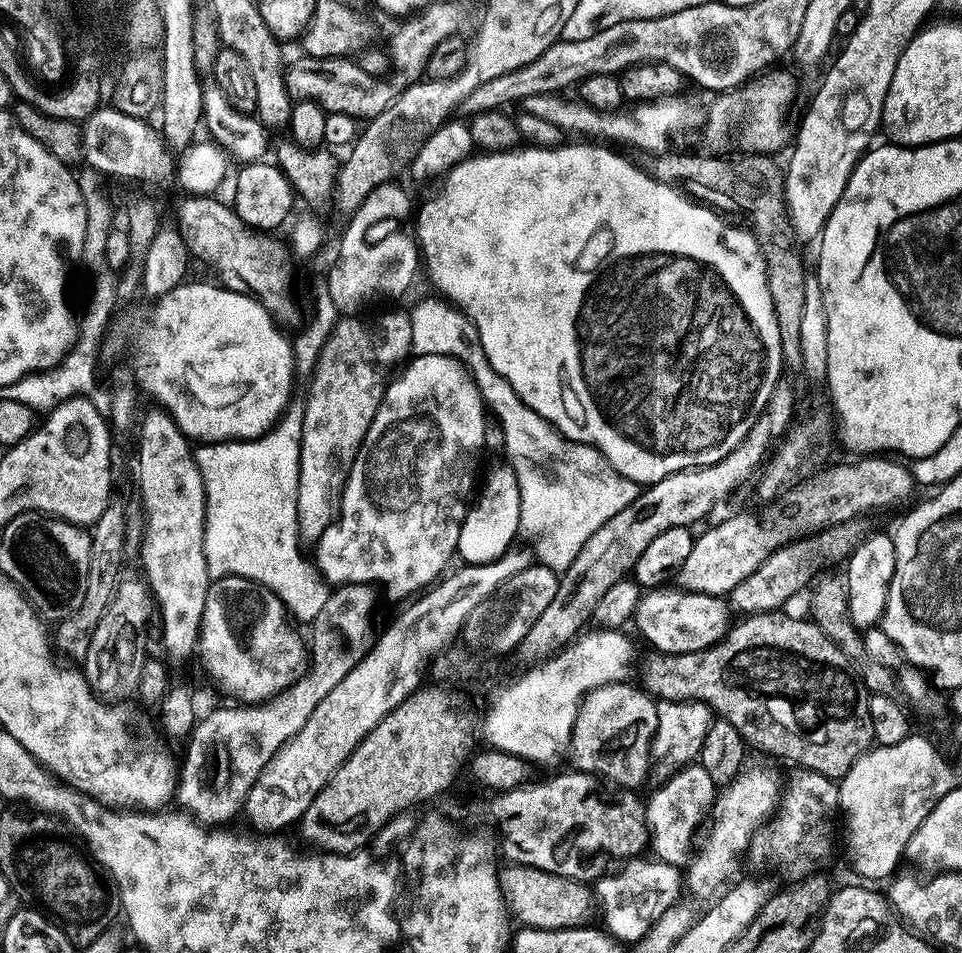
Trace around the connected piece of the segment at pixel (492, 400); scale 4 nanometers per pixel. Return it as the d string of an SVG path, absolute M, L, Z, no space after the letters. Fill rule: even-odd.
M444 298L439 299L424 300L416 309L411 309L412 352L421 356L426 354L455 356L471 372L472 380L478 386L480 396L490 409L491 415L493 412L500 419L500 432L504 435L504 452L508 455L505 457L516 475L522 502L519 535L525 536L530 543L540 547L535 556L539 563L557 574L562 573L570 566L570 562L574 562L574 558L578 558L578 549L584 545L586 538L590 538L590 534L594 534L594 530L598 530L598 526L602 526L602 522L610 522L610 518L614 518L618 510L626 510L626 506L630 506L630 502L638 498L638 494L642 491L641 485L635 484L630 478L620 476L618 470L614 470L608 459L591 444L580 444L576 440L566 439L547 420L543 420L534 410L530 410L530 406L526 406L526 402L518 398L510 382L506 382L506 378L502 378L502 374L498 374L498 370L490 366L480 345L476 325L469 316L455 303ZM556 540L564 540L568 548L552 548Z

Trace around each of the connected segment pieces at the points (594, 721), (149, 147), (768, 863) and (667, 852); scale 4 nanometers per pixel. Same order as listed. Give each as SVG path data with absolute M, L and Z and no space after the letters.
M603 684L592 689L580 701L580 709L572 727L570 749L573 769L590 772L613 785L629 790L639 789L639 784L643 785L648 779L652 739L658 726L656 700L643 687L633 684Z
M102 106L83 123L81 136L85 163L101 175L156 182L174 186L176 160L159 129L152 128L143 117L122 114L119 108Z
M800 768L793 772L796 773L789 778L788 789L783 789L770 823L750 844L750 855L752 854L757 870L777 872L778 875L785 876L788 882L819 873L823 869L820 867L831 858L832 819L835 816L837 819L840 807L837 781L808 768Z
M693 762L681 772L676 772L653 792L656 793L646 800L651 851L656 851L654 856L657 861L684 866L694 856L692 839L695 838L700 823L709 819L712 805L716 803L718 786L712 781L710 774L706 774L701 764Z

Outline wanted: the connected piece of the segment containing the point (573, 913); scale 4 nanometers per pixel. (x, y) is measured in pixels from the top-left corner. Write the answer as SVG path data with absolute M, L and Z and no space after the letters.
M509 863L501 871L500 889L509 913L530 928L583 928L589 923L594 908L594 892L585 881L567 880L534 866Z

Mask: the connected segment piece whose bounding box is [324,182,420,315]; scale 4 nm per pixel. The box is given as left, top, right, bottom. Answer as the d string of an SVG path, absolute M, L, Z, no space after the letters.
M396 182L379 184L375 193L372 193L364 199L363 203L356 208L349 217L349 224L342 236L338 248L338 256L335 258L325 279L330 298L333 298L335 308L343 315L355 315L359 313L366 304L374 301L376 298L396 298L403 294L412 284L417 270L420 270L420 251L419 243L411 231L396 230L390 234L380 237L378 240L368 244L366 234L370 231L369 217L380 216L384 222L391 220L402 220L410 212L410 202L404 196L396 196L400 190Z

